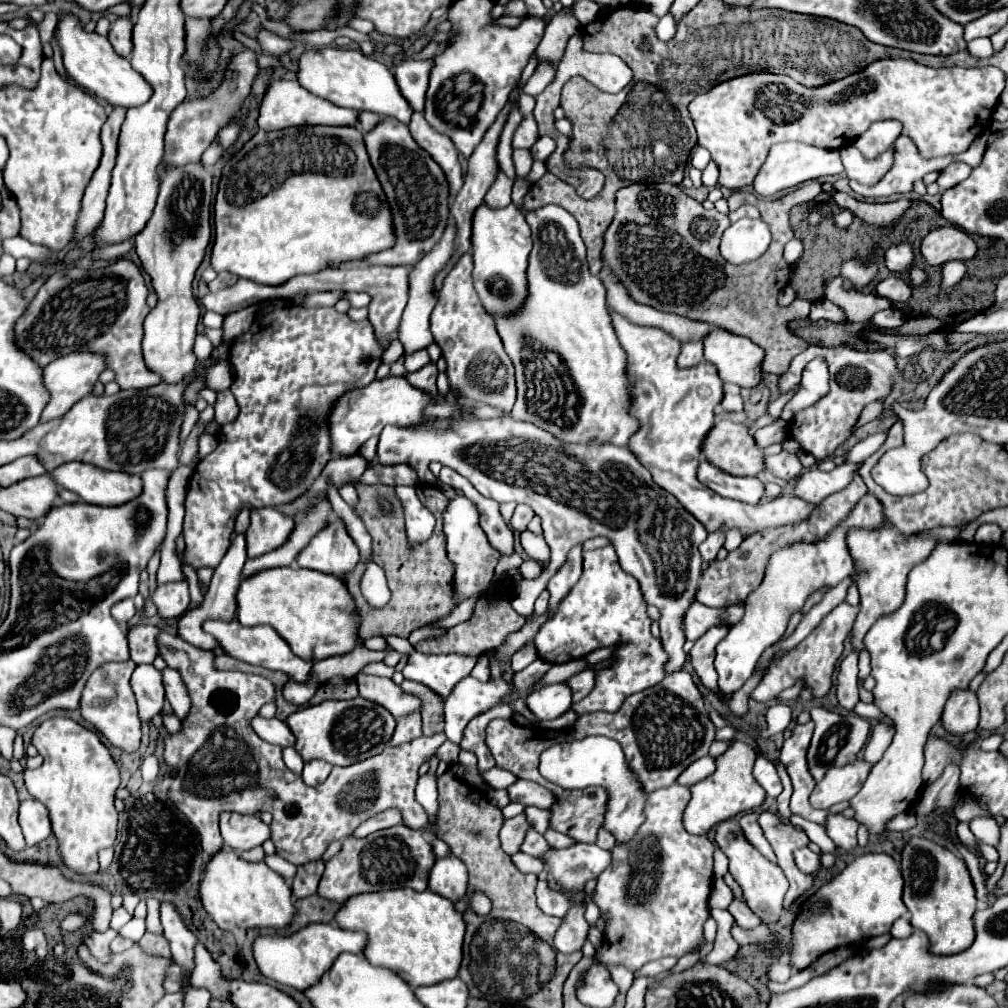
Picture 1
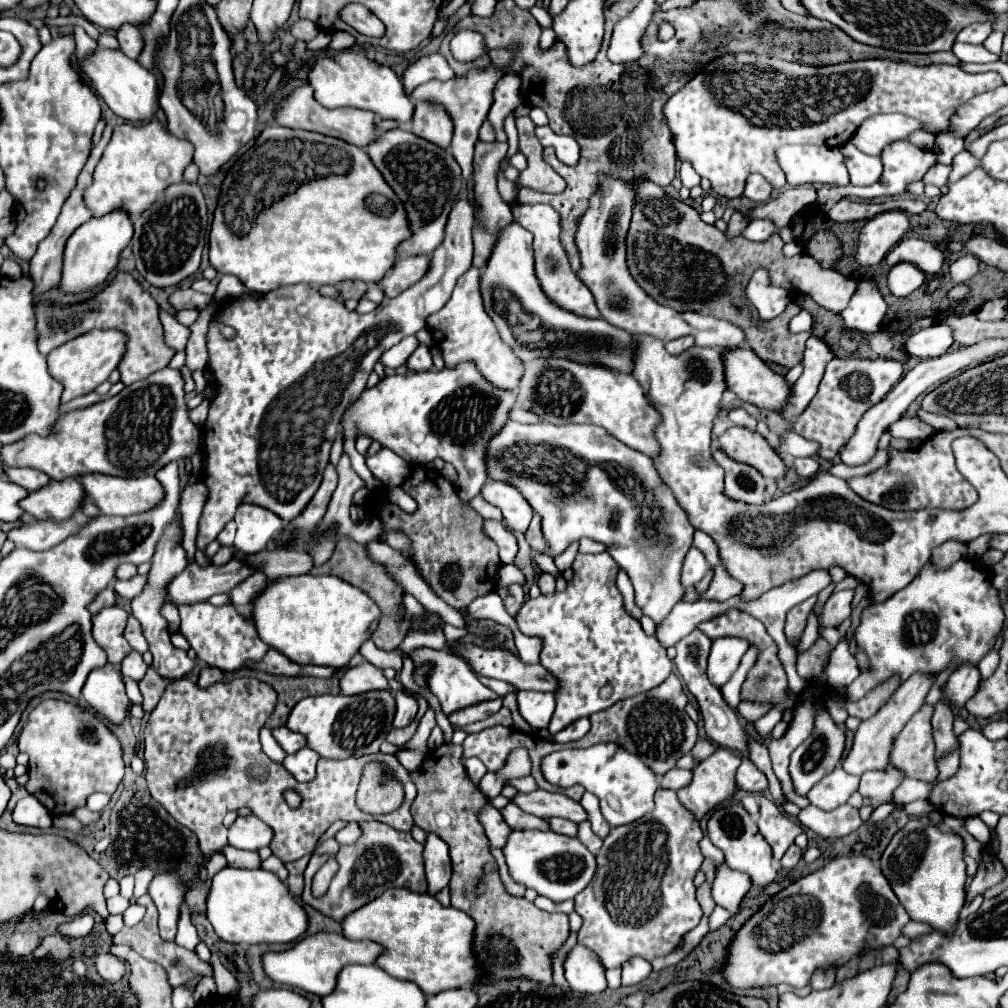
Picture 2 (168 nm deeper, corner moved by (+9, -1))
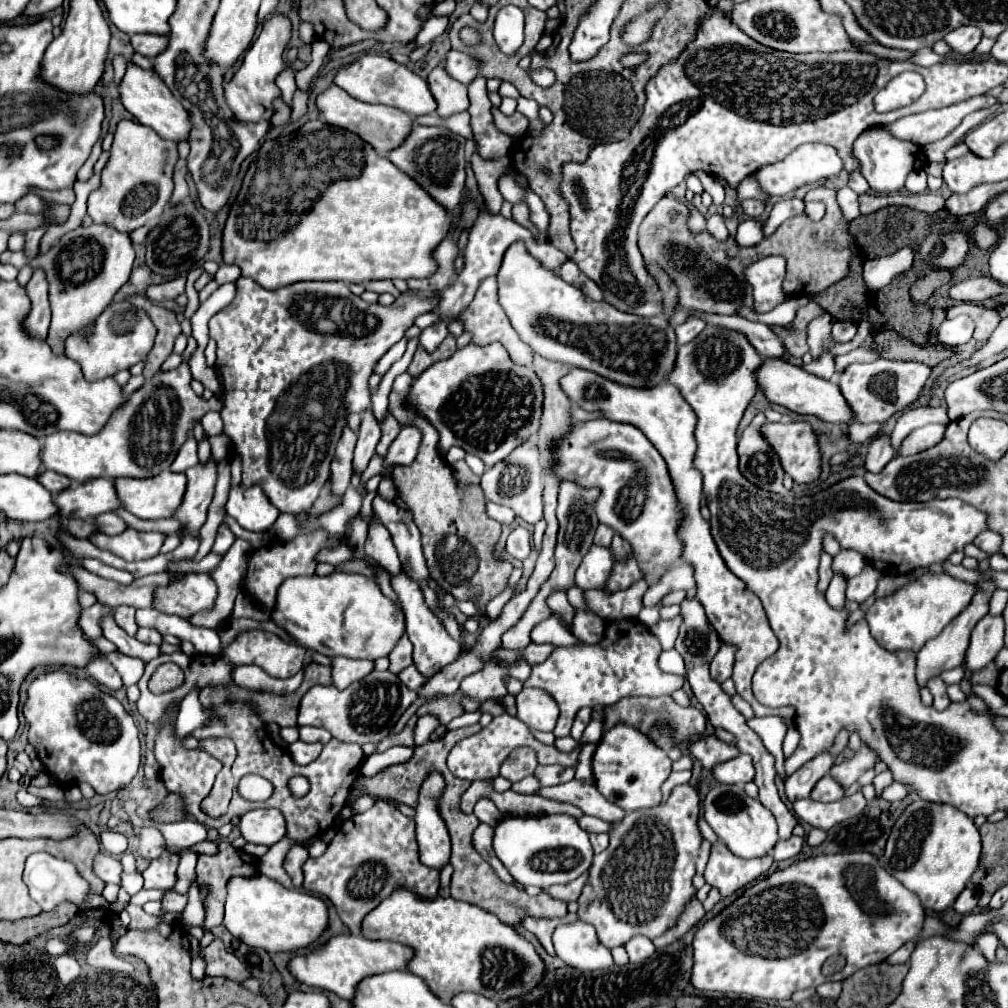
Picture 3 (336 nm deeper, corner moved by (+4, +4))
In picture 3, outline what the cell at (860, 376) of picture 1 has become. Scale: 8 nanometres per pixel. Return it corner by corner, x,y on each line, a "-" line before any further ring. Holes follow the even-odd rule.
876,359
872,363
850,365
840,375
838,385
840,385
844,397
848,399
850,407
854,407
858,423
874,423
874,421
884,423
890,417
894,417
898,411
916,403
930,379
932,379
932,369
922,363

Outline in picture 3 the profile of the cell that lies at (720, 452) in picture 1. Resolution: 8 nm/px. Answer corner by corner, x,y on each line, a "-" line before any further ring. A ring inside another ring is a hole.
766,423
762,427
774,451
782,459
784,471
800,485
812,483
822,473
822,453
818,437
808,423

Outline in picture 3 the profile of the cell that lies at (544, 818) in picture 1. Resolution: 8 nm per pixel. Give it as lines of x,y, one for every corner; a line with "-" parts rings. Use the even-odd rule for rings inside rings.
588,815
578,819
578,823
588,833
608,833
612,829
612,823
606,823
606,821
598,819
598,817
588,817

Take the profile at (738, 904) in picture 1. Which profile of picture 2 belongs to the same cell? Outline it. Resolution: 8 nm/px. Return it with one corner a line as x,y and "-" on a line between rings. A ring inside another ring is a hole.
721,864
713,880
713,900
717,902
717,906
735,914
749,888
749,876
733,872
731,868
725,868
725,864

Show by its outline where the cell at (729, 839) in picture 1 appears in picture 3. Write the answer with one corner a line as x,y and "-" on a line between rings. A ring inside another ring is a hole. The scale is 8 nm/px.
714,785
704,797
702,807
708,825
714,829
718,839
726,843
730,851
734,851
734,855
740,855
744,859
766,855
772,851
774,843
778,841
774,815
766,807
762,807
760,801
748,797
742,785

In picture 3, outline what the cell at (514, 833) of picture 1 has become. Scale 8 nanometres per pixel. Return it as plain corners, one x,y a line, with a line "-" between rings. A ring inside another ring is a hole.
480,797
480,799
476,801
476,805
474,805
474,815
476,815
482,823
488,823
490,827
496,827
496,825
498,825
498,819
504,817
488,797

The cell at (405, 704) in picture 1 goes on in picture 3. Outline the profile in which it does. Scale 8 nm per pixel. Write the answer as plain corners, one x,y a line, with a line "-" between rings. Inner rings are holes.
346,657
332,659
332,685
338,689
346,689
350,683
366,677
374,669
372,661
354,661

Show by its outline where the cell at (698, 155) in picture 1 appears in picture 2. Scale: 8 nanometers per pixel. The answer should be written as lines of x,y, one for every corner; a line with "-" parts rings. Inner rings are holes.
683,160
683,162
681,162
679,176
681,176
681,180
683,180
683,186
687,186
687,188
697,186
697,184
699,184
699,180
701,180
701,176
695,172
693,164
691,164
691,162
687,162
687,160

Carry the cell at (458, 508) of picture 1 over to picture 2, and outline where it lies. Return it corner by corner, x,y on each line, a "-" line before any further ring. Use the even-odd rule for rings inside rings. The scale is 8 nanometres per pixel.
459,364
453,370
419,372
419,374
387,374
377,386
365,388
361,396
347,406
341,416
343,452
351,460
351,468
367,480
371,492
385,490
385,486
373,478
365,468
365,458
355,450
355,440
367,436
385,448
397,452
403,460
413,464
427,464
441,458
457,470
459,476
459,500
469,504
475,498
485,480
485,444
491,432
501,430
507,422
507,414
515,404
515,392
501,392
481,380
473,364
-
445,400
445,412
443,412

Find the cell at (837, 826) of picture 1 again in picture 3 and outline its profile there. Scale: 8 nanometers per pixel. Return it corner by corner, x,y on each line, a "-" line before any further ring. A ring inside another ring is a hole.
856,791
854,795
834,801
834,803
820,803
810,797
798,799
798,801
794,801
794,815
812,827
830,829
850,817
860,815
864,811
864,807
866,807
866,799
864,799
862,791

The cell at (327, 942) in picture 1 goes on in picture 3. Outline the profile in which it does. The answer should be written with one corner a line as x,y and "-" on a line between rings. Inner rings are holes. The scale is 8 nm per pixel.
336,935
320,949
314,949
308,955
296,955
288,963
288,969
300,983
306,983
322,991
332,991
342,999
354,999
356,987
362,979
386,971
404,971
412,957
414,949
400,943
370,941
362,935
-
340,989
348,989
348,993
340,993

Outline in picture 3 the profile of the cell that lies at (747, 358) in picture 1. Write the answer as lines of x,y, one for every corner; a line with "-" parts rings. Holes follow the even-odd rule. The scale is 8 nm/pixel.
764,359
756,377
760,383
760,391
776,405
788,407
790,411
796,411
802,415
814,415
828,423
838,423
846,427
854,423
854,411
834,381
826,381
816,375
810,375
796,365
790,365
784,359

